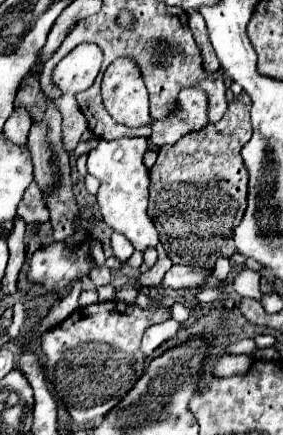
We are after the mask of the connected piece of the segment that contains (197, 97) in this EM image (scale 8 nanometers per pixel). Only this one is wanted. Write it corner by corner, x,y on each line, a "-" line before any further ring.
188,88
180,92
178,98
178,112
174,112
170,118
164,118
160,122
152,120
152,134
150,142
154,146
174,144
178,138
182,138
188,132
204,128
206,122
206,94
198,88

